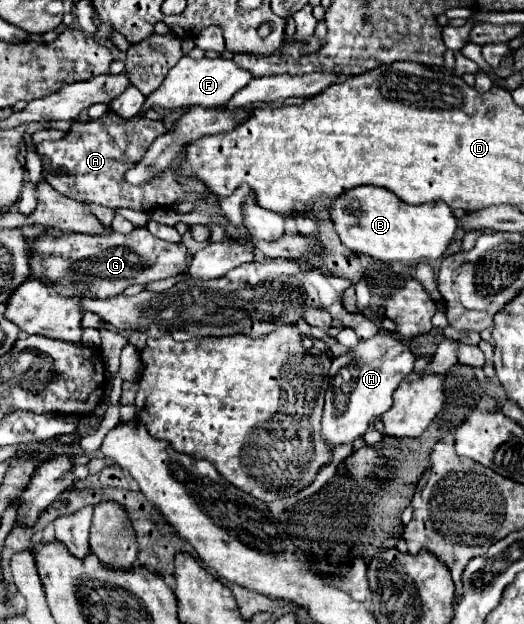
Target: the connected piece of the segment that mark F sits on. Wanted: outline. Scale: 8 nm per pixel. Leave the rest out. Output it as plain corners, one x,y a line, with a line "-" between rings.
184,56
178,60
178,64
168,72
168,76
164,78
164,84
152,92
152,96
146,98
146,104
150,108
158,106
158,108
166,108
166,110
174,110
174,108
186,108
186,106
226,106
228,100
242,90
254,76
244,70
242,66
238,66
234,60
226,60
226,58
200,58
194,60
190,56

